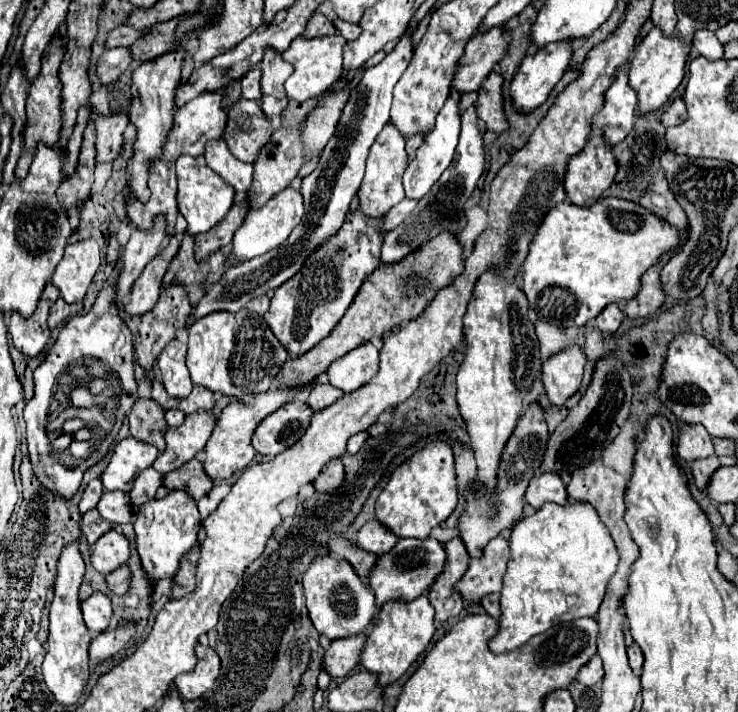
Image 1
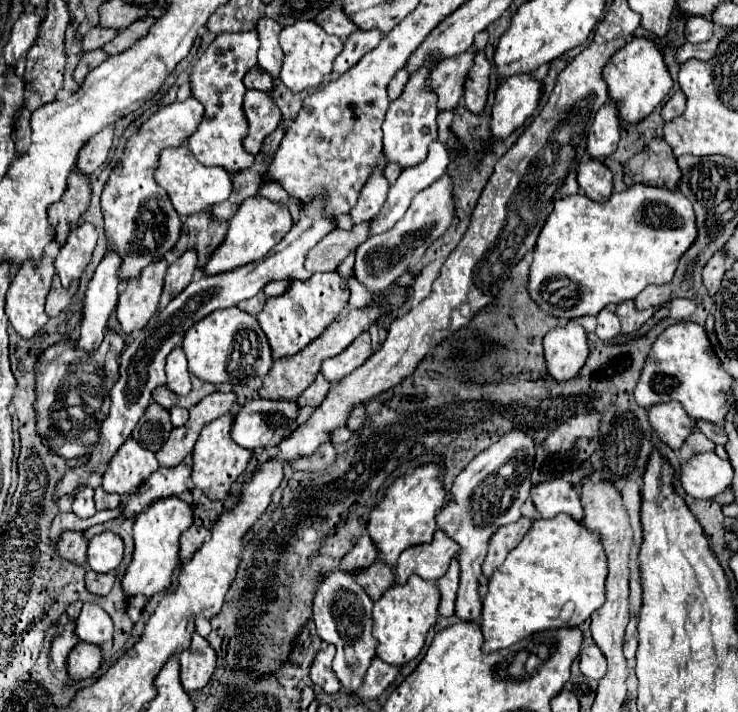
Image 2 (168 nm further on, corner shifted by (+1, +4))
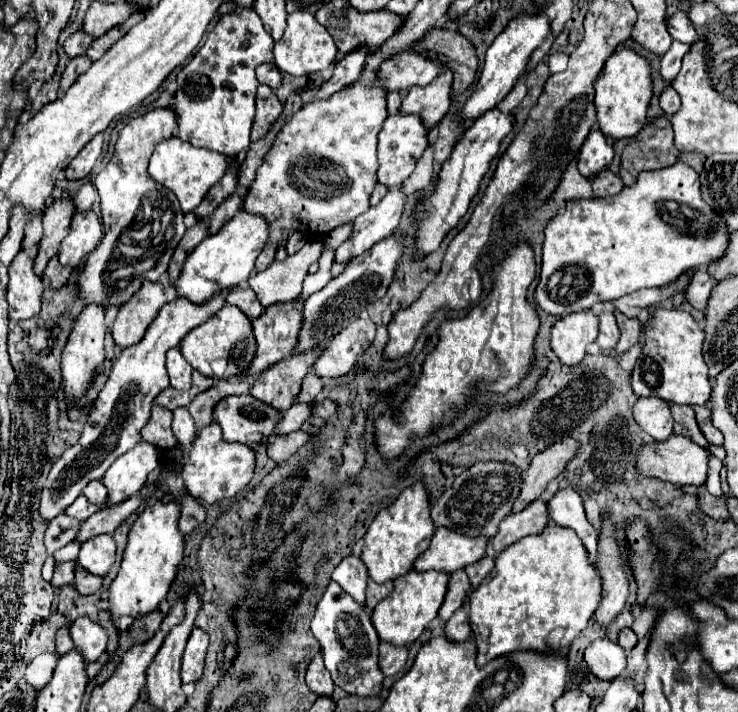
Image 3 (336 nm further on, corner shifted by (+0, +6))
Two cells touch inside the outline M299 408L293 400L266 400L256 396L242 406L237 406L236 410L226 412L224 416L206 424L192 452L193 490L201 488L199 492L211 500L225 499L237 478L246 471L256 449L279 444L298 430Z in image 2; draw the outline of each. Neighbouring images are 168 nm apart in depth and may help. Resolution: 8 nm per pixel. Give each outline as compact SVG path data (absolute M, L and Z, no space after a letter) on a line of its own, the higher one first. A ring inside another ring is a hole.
M256 396L242 406L237 406L237 416L233 421L231 438L239 446L252 451L279 444L279 442L291 437L295 430L298 430L297 414L299 408L298 403L293 400L266 400Z
M232 410L206 424L199 433L199 439L192 452L191 486L195 491L196 488L201 488L199 492L211 500L223 500L228 496L237 478L246 471L254 454L254 451L239 446L231 438L231 429L236 416L236 410Z

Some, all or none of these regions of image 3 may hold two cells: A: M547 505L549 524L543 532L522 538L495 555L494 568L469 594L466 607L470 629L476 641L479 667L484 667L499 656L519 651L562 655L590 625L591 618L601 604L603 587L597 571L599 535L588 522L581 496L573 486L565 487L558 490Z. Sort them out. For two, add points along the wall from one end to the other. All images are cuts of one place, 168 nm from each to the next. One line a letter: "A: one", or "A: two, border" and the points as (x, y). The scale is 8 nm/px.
A: two, border (549, 521), (552, 520), (561, 526), (568, 527), (583, 545), (588, 561), (596, 567)

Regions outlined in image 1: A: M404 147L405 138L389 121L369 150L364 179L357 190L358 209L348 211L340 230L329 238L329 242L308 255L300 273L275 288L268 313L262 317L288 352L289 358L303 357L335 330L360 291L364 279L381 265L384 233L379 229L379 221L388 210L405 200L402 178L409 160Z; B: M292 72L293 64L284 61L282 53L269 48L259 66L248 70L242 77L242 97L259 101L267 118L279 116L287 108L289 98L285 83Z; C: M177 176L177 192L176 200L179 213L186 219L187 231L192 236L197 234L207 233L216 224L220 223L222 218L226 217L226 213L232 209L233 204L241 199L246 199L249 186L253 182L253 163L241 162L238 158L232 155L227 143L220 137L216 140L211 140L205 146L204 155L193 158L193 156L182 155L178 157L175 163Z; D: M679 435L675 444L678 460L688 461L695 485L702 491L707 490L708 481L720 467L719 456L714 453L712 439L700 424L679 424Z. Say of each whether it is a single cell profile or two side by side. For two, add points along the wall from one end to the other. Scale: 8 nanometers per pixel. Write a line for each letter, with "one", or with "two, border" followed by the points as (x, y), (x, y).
A: two, border (359, 208), (359, 211), (365, 216), (379, 220)
B: two, border (259, 66), (261, 70), (260, 101)
C: two, border (201, 156), (203, 161), (232, 187), (236, 201)
D: two, border (714, 453), (702, 457), (690, 462)

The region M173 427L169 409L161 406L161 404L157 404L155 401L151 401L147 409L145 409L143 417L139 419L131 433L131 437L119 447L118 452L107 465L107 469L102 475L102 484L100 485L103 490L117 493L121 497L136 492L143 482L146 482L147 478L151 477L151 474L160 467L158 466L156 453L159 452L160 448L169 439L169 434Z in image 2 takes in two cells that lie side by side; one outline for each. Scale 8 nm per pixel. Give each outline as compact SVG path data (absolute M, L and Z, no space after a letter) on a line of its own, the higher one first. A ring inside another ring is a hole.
M151 401L131 433L131 437L141 446L157 453L169 439L173 427L169 409Z
M130 437L111 458L100 486L106 492L117 493L121 497L131 495L159 467L156 453Z

